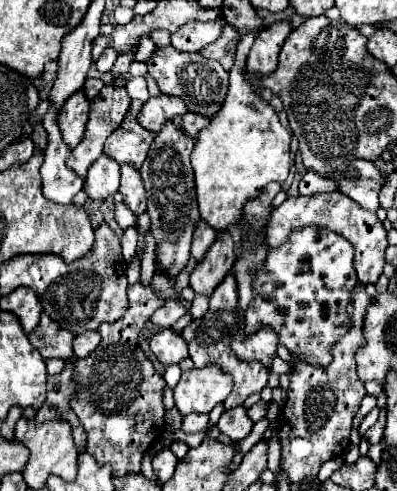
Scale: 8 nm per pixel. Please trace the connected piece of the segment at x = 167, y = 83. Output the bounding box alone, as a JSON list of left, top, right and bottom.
[148,46,228,118]

